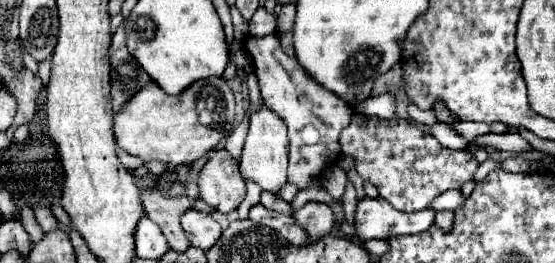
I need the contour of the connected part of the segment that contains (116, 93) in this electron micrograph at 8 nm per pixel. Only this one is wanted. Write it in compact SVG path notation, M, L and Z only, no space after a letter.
M125 22L113 34L113 42L109 48L111 58L111 96L113 96L113 112L117 112L123 102L127 102L139 88L149 82L149 74L143 72L139 62L127 50L125 40Z

